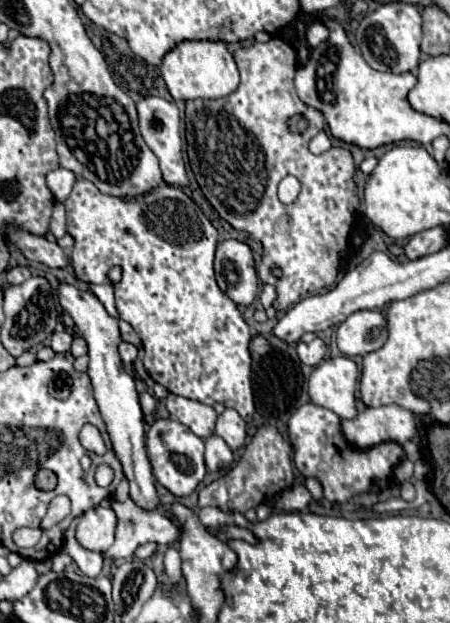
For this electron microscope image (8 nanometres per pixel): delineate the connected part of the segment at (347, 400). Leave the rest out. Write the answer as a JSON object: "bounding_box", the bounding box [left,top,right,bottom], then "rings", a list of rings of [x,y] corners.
{"bounding_box":[308,357,360,419],"rings":[[[348,357],[324,359],[314,367],[308,393],[312,403],[334,411],[344,419],[352,419],[356,415],[356,383],[360,379],[358,365]]]}

